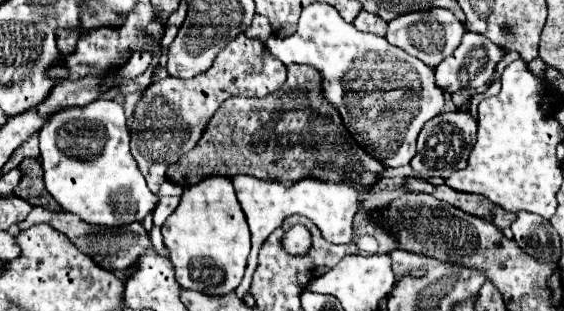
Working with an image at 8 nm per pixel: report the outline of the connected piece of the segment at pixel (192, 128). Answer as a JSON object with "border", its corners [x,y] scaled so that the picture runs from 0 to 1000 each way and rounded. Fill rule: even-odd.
{"border":[[[427,106],[385,177],[367,235],[339,254],[293,248],[271,260],[243,331],[232,402],[232,492],[250,556],[257,563],[264,608],[278,614],[293,582],[296,531],[310,524],[321,498],[342,479],[367,389],[402,312],[470,312],[477,299],[488,299],[505,267],[505,248],[505,209],[491,196],[466,138]]]}

